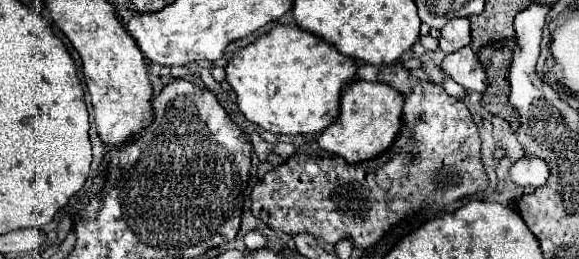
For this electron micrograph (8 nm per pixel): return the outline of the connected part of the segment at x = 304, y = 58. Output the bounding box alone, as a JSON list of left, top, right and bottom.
[226,25,356,135]

